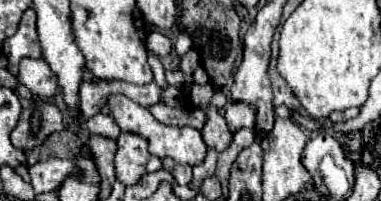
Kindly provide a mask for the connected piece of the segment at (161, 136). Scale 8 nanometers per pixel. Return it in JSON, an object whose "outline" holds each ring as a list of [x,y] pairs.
{"outline":[[[117,93],[113,97],[109,97],[109,101],[105,103],[109,107],[109,117],[113,117],[113,121],[121,127],[121,131],[129,131],[129,133],[137,133],[141,137],[145,137],[149,141],[149,153],[151,155],[157,155],[159,159],[165,159],[165,157],[171,157],[183,165],[199,165],[203,159],[205,159],[205,151],[207,151],[207,145],[203,143],[201,139],[201,131],[193,129],[193,127],[169,127],[169,125],[163,125],[159,123],[151,113],[149,109],[137,105],[135,101],[131,101],[129,97]]]}

